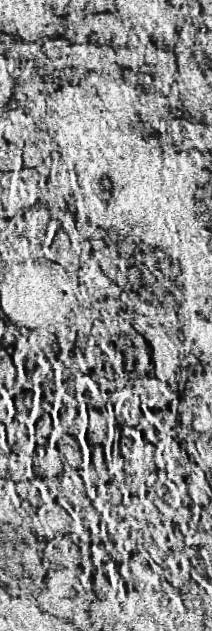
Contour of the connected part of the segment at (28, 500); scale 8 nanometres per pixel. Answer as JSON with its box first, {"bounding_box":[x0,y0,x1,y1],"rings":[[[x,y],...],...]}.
{"bounding_box":[18,477,58,513],"rings":[[[32,477],[18,485],[18,495],[22,501],[22,509],[32,513],[34,509],[46,507],[58,497],[58,481],[56,479],[40,479]]]}

